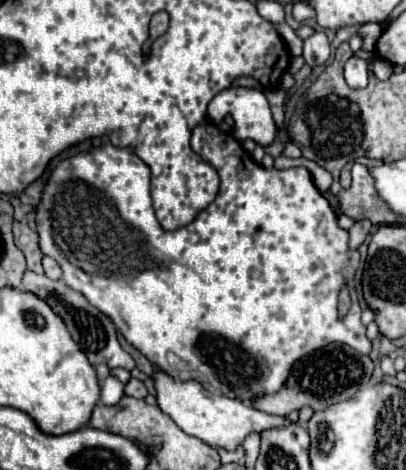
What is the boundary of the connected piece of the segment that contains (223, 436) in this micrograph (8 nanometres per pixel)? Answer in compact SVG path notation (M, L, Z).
M158 371L154 377L154 385L158 391L156 399L158 399L160 409L186 435L192 435L192 437L196 437L196 439L200 439L212 447L222 447L226 451L236 451L250 433L262 433L268 429L278 429L278 427L286 427L290 423L286 417L268 415L264 411L258 411L252 405L242 403L240 399L228 399L224 395L214 395L214 393L206 391L198 381L176 383L168 375Z

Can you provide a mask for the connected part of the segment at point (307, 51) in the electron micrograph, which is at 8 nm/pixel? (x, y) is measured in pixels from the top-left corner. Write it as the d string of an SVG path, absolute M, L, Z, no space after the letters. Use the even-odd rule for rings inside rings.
M318 31L304 41L304 59L310 67L326 63L328 57L330 57L330 43L324 31Z

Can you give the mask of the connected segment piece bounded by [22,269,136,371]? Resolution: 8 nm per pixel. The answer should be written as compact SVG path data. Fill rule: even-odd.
M28 269L28 271L24 273L24 277L22 277L22 291L28 291L28 293L38 295L40 299L44 299L44 301L52 307L52 311L54 311L58 317L62 317L62 321L66 323L66 327L68 327L72 339L76 341L76 345L78 345L80 351L88 357L88 361L90 361L92 365L106 363L110 369L122 367L122 369L126 369L126 371L132 371L132 369L136 367L132 355L128 355L128 353L122 349L122 345L120 345L120 341L118 341L118 335L116 335L114 323L112 323L104 313L100 313L96 307L92 307L82 293L70 289L70 287L68 287L66 283L62 283L62 281L52 281L52 279L48 279L46 275L38 275L38 273L30 271L30 269Z

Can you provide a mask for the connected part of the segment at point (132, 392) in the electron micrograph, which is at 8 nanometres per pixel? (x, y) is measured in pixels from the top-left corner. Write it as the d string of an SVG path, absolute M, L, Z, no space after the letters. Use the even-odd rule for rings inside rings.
M130 379L128 383L126 383L126 395L130 395L130 397L136 397L136 399L144 399L146 395L148 395L148 391L146 391L146 387L144 387L144 383L142 381L138 381L138 379Z

